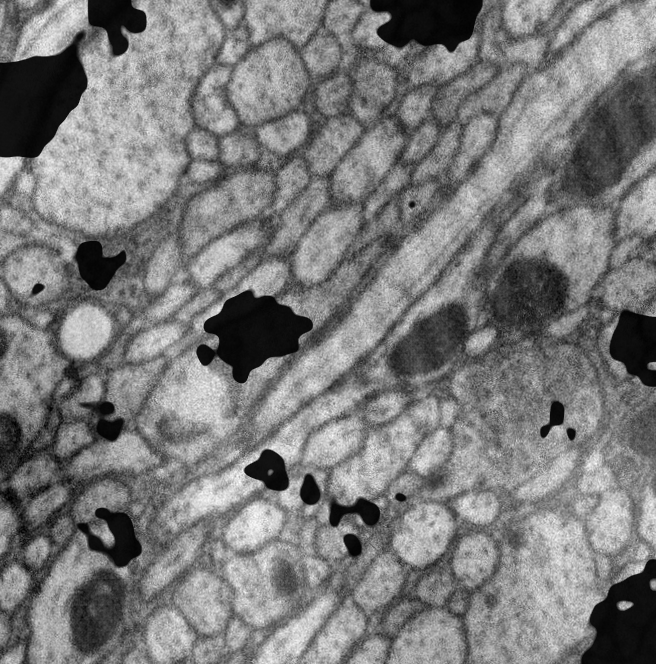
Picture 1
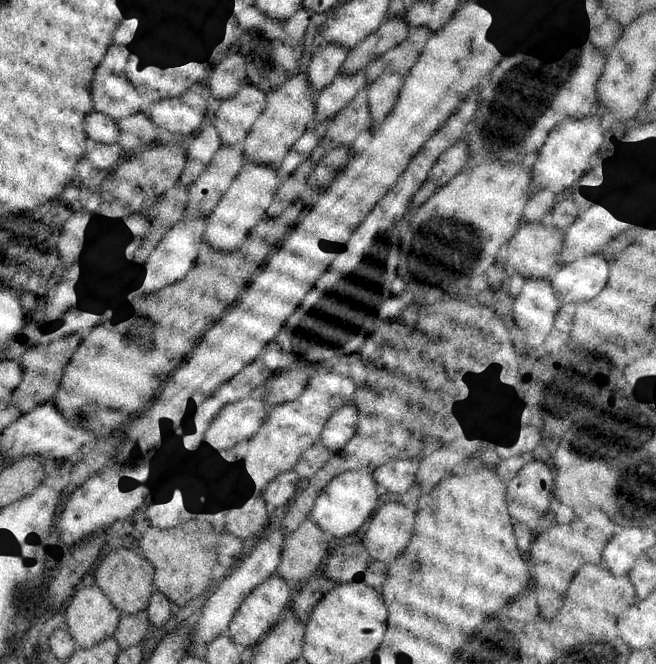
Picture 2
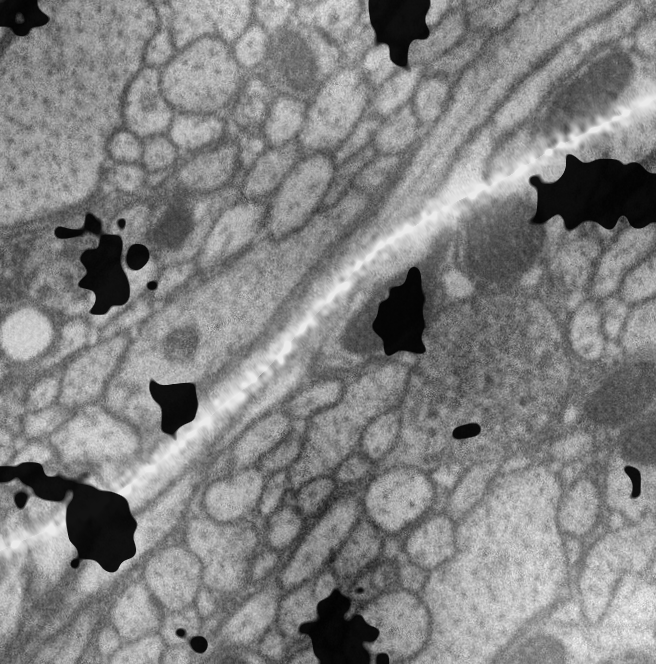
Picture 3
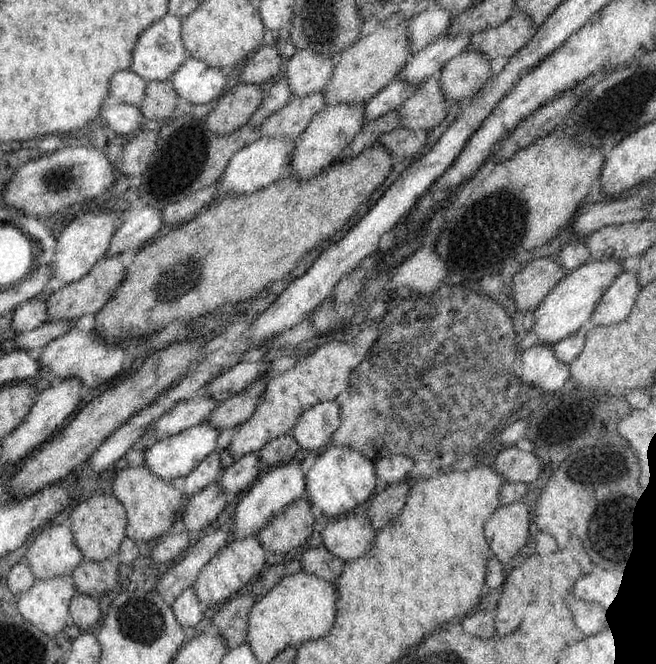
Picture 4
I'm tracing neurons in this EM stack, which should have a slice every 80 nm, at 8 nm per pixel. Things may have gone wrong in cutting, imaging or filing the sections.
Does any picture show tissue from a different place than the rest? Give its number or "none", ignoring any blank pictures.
none

